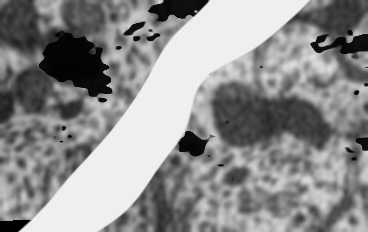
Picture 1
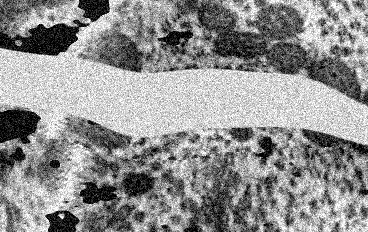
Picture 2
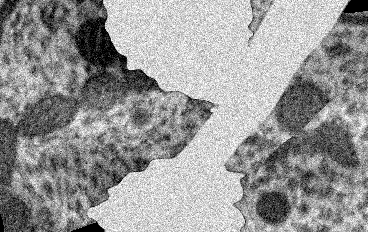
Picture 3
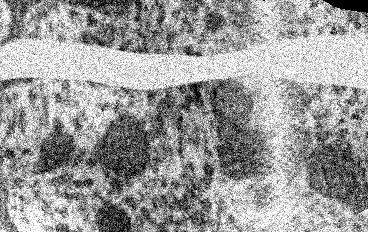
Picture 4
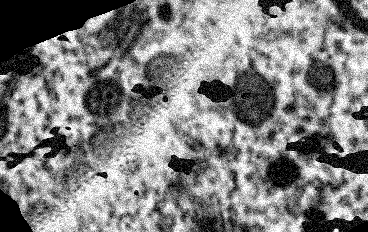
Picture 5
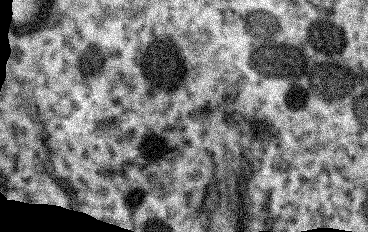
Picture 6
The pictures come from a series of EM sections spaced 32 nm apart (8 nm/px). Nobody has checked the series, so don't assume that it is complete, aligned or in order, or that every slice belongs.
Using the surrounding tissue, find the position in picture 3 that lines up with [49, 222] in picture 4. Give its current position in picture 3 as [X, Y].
[335, 228]

